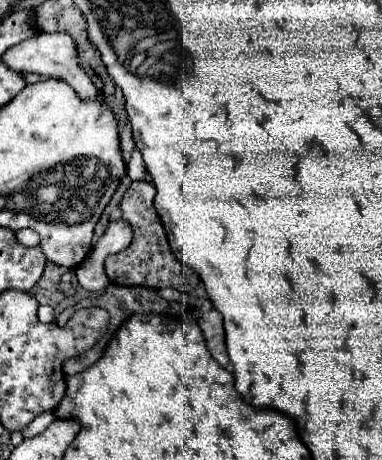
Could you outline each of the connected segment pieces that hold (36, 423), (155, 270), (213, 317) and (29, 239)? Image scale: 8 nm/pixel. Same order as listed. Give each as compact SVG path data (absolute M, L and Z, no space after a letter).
M46 411L42 415L38 415L32 423L28 423L24 429L22 429L22 435L24 437L34 437L34 435L40 435L52 421L56 419L56 415L52 411Z
M132 181L122 199L122 219L132 225L134 239L132 243L106 259L106 275L116 285L142 285L150 289L174 287L178 291L192 291L198 285L198 275L182 263L170 249L162 221L154 209L156 189L148 181Z
M210 311L206 313L200 321L198 321L204 337L206 337L206 345L212 353L212 357L226 367L230 363L228 355L226 355L226 345L224 345L224 327L222 327L222 315L218 311Z
M22 229L22 231L16 233L16 237L18 237L18 241L20 241L22 245L28 245L28 247L36 247L36 245L40 243L38 233L32 231L32 229Z

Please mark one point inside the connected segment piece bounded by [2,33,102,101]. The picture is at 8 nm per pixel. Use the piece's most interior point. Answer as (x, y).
(51, 55)

